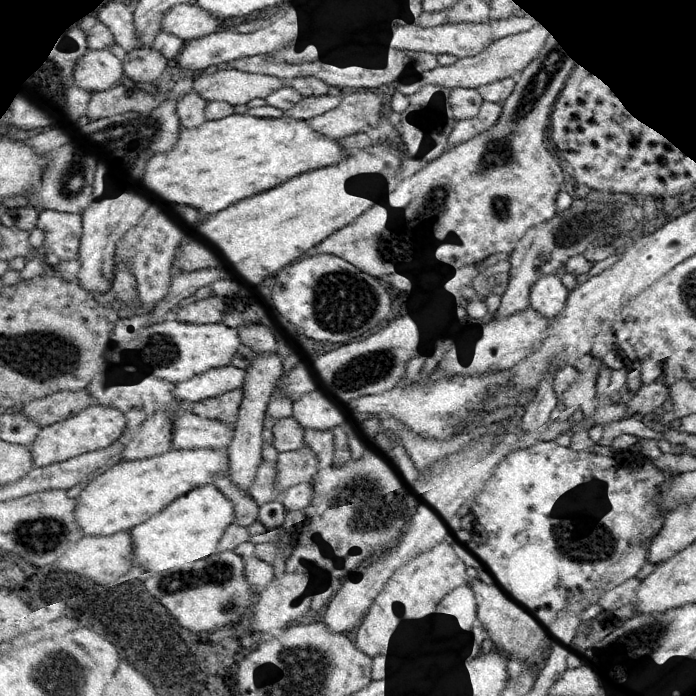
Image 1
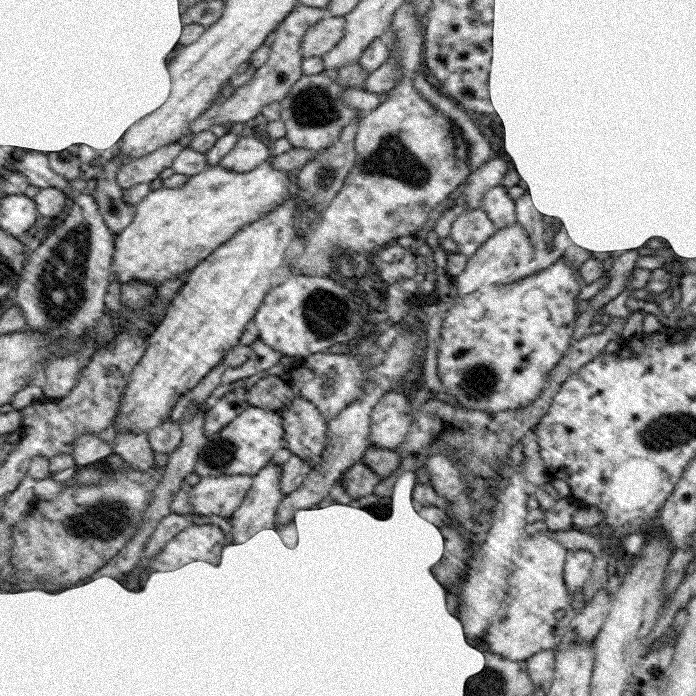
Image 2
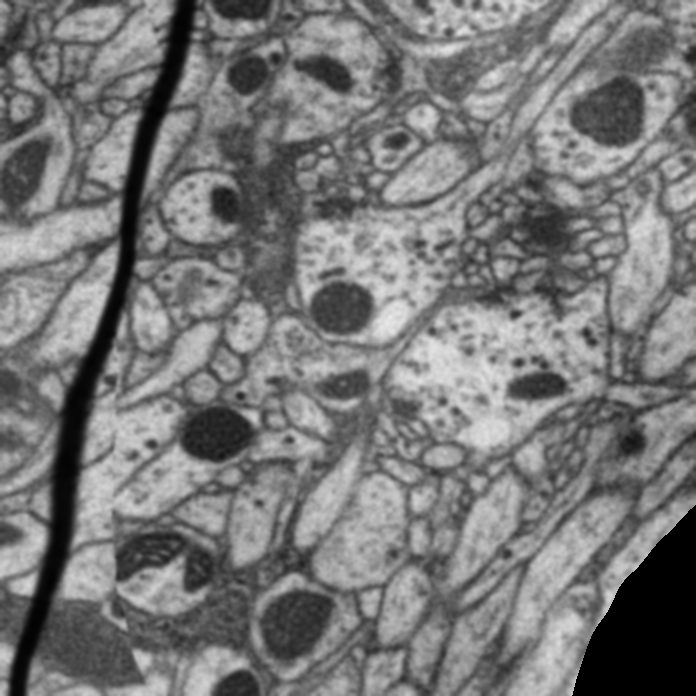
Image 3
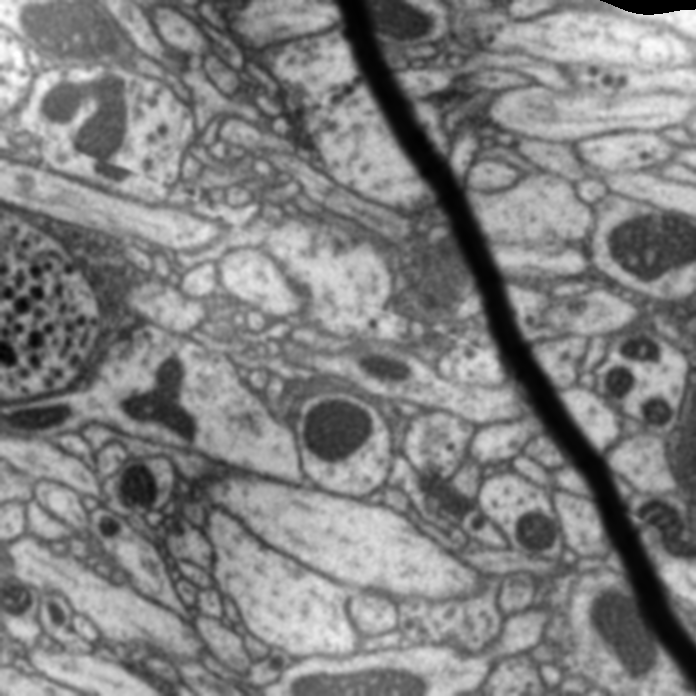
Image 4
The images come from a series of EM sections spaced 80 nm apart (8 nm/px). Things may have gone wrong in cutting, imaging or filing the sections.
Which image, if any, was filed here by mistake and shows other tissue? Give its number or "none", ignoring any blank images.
none

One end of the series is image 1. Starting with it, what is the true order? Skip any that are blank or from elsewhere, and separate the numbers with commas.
1, 4, 2, 3

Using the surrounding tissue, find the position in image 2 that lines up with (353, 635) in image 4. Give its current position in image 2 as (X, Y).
(124, 290)

